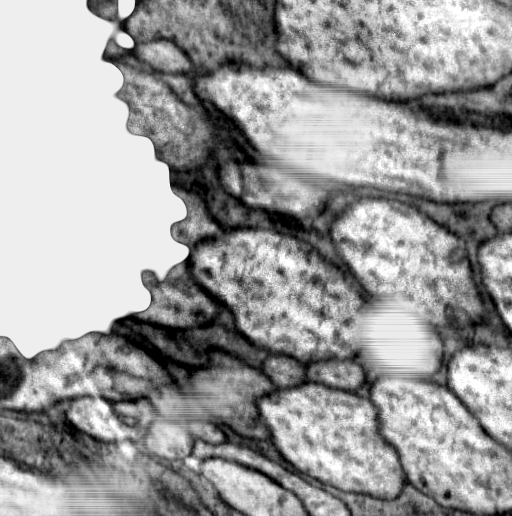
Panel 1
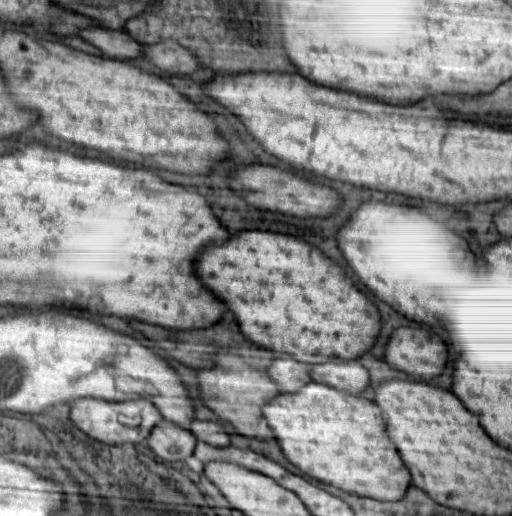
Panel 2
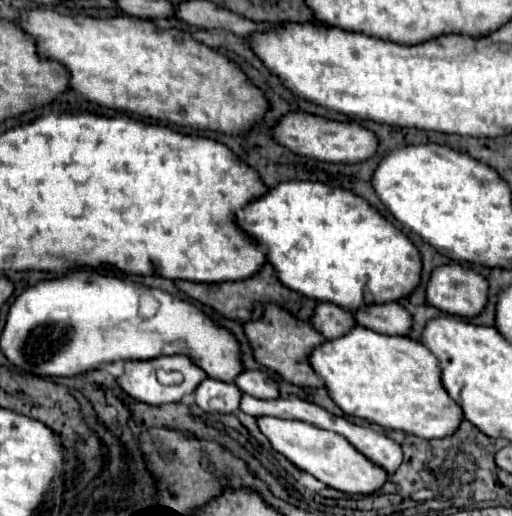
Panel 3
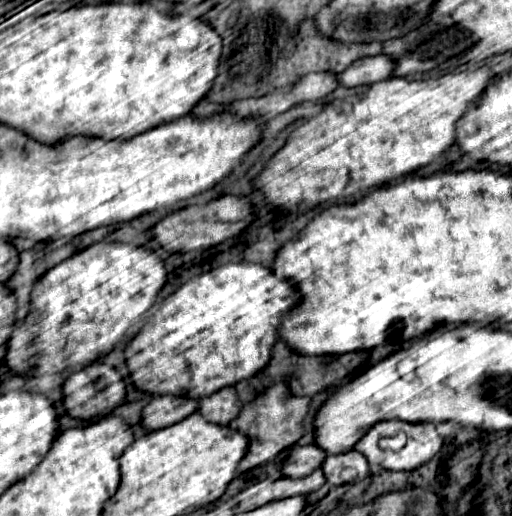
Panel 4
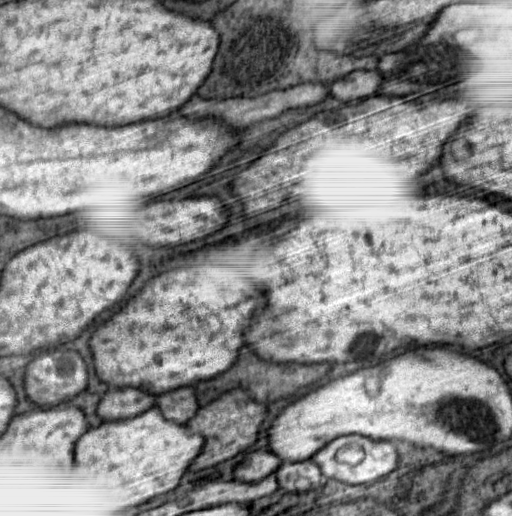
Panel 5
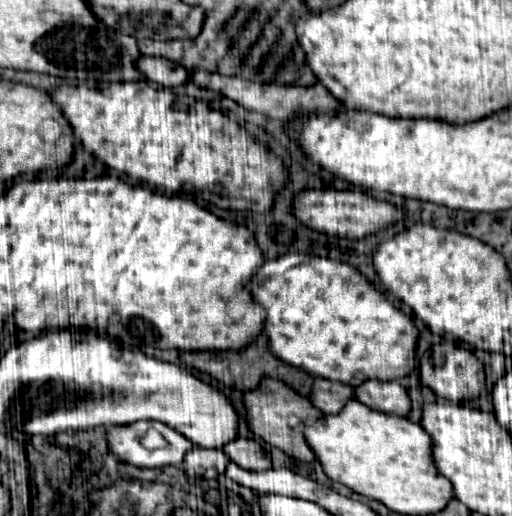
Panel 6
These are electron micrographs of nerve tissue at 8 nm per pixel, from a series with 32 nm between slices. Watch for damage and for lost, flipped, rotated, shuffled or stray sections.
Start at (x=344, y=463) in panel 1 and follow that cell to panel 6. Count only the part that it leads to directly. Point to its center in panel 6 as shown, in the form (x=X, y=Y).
(x=389, y=457)

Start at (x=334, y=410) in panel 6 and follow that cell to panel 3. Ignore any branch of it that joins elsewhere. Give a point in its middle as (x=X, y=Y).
(x=332, y=322)

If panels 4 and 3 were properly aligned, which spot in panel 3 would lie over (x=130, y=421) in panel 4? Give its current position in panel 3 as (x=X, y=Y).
(x=429, y=327)

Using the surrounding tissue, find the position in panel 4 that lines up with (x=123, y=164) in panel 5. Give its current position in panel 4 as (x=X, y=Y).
(x=135, y=176)

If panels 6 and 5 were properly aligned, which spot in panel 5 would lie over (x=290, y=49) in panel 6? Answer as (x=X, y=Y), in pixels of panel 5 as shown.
(x=222, y=61)

